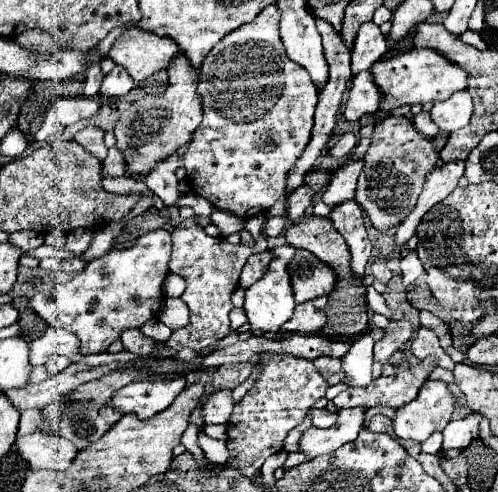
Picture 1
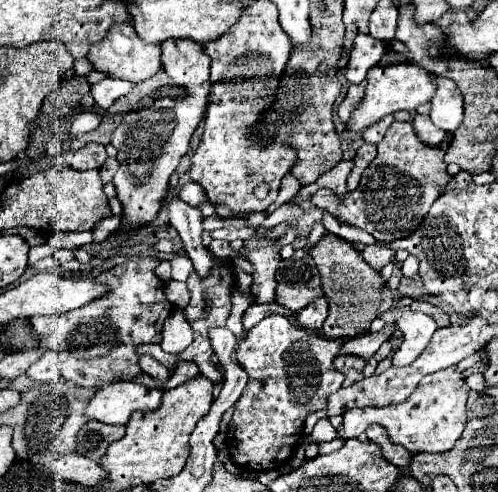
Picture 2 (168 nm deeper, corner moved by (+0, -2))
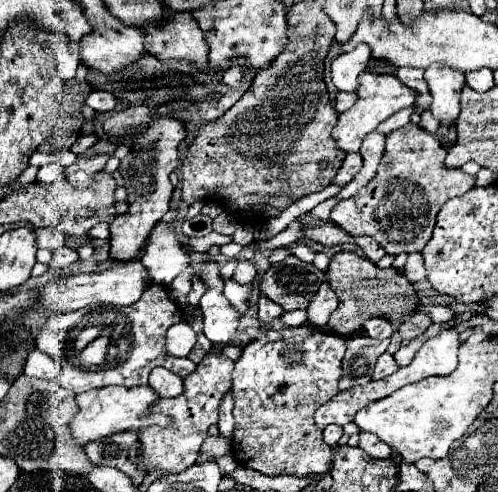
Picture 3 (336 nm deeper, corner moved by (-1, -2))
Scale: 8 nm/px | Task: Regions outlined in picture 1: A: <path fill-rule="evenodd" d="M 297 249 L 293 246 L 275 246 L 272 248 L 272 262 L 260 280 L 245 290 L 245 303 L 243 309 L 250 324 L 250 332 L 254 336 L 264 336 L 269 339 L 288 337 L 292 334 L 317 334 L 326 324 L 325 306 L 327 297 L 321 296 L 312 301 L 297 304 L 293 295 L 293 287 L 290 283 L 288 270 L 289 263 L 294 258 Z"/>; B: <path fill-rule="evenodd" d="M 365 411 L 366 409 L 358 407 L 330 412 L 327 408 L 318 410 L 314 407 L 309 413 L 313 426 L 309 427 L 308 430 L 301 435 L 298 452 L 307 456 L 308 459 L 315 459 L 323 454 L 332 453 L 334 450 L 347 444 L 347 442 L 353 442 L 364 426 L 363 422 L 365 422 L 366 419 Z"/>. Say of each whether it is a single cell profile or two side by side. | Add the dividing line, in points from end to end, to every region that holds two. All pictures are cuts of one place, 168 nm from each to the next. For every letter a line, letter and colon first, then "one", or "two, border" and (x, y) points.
A: two, border (297, 304), (289, 318), (280, 327), (279, 336)
B: two, border (338, 412), (337, 420), (329, 427), (313, 426)

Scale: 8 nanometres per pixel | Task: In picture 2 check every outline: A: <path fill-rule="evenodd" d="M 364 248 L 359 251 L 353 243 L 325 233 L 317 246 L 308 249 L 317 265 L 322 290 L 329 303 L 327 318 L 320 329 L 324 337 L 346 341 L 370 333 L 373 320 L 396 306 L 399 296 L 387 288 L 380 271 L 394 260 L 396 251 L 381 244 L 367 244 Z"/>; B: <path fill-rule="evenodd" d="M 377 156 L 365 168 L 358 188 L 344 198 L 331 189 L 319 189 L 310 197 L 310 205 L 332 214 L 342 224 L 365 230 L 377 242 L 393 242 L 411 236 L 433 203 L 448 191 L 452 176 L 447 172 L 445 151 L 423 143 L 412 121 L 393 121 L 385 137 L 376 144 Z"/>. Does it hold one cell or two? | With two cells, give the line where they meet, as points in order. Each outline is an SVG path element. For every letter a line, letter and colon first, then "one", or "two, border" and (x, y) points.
A: two, border (360, 251), (368, 264), (379, 271)
B: one

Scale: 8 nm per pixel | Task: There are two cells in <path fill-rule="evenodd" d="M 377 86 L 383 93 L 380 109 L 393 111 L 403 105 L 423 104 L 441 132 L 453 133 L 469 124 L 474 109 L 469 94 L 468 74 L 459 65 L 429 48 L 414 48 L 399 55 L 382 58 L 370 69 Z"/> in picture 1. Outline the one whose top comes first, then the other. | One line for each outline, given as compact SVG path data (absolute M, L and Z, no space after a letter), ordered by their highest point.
M414 48L399 55L382 58L370 69L377 86L383 93L380 109L393 111L403 105L423 104L425 107L437 101L443 101L454 92L468 87L468 74L459 65L454 65L448 58L429 48Z
M468 89L454 92L451 97L429 104L428 112L441 132L453 133L469 124L474 106Z

